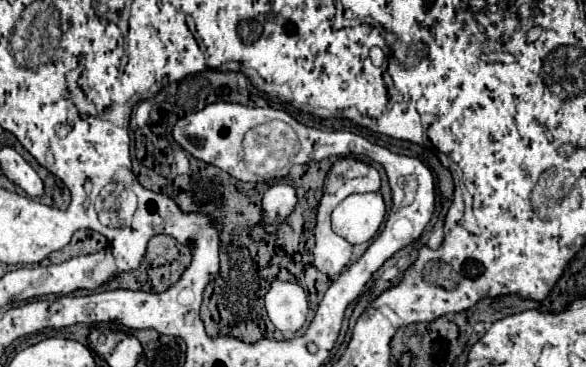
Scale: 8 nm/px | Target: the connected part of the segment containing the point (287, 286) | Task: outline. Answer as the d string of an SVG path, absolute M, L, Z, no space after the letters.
M275 279L265 295L265 307L271 323L283 333L297 333L307 319L307 299L303 287L293 281Z

